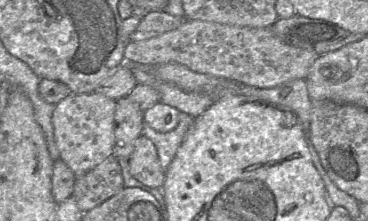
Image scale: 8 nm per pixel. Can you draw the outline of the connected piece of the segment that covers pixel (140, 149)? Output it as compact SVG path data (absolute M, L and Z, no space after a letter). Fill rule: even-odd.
M144 134L136 140L128 165L136 180L151 188L162 188L165 171L160 166L155 145Z

